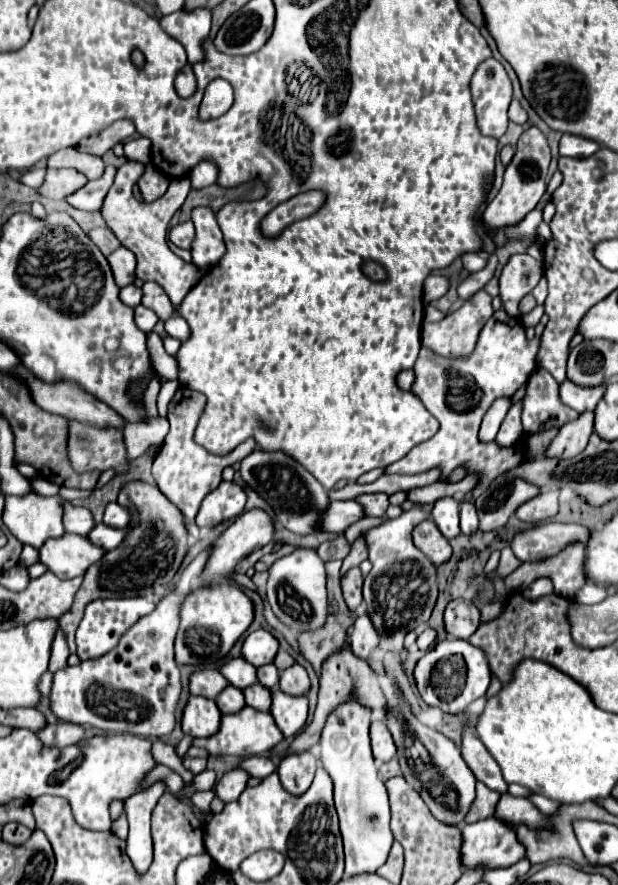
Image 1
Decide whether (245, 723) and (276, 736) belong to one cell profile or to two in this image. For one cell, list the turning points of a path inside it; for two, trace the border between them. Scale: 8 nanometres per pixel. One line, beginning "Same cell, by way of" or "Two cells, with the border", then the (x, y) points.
Same cell, by way of (265, 738)

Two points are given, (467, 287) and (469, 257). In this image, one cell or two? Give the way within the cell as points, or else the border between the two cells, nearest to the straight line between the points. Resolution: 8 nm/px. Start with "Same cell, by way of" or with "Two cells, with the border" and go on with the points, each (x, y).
Two cells, with the border (470, 273), (481, 271), (481, 269), (483, 269), (483, 267), (485, 267), (485, 265), (487, 264), (490, 255)

